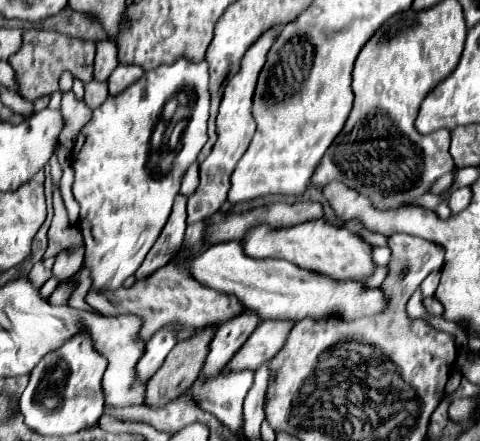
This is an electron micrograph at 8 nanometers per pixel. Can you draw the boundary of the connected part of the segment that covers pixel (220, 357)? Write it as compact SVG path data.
M244 309L244 315L236 315L236 319L228 319L224 327L218 327L216 337L210 343L210 353L204 363L202 375L204 377L220 375L222 367L244 345L244 341L248 339L248 335L252 335L258 323L260 323L260 317L254 311Z

